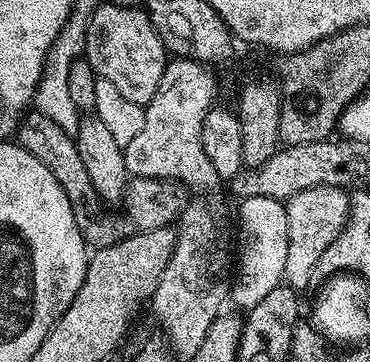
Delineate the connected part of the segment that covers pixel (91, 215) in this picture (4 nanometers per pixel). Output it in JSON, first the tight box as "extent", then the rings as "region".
{"extent":[18,112,121,248],"region":[[[28,112],[25,113],[20,123],[18,142],[34,157],[42,160],[42,164],[46,164],[50,172],[54,172],[58,184],[62,184],[72,205],[76,222],[84,234],[84,241],[96,248],[114,244],[120,241],[121,231],[116,231],[116,226],[112,222],[100,222],[101,195],[96,193],[94,184],[90,180],[90,172],[86,170],[86,164],[82,164],[82,156],[78,156],[75,137],[69,131],[67,134],[64,130],[67,129],[61,123],[48,119],[42,113]]]}

